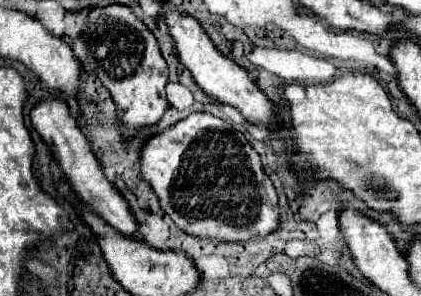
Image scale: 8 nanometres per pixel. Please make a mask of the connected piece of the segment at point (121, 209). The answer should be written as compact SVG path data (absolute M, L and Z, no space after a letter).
M54 97L54 99L44 99L40 103L36 103L30 111L30 121L32 127L40 133L40 137L44 139L44 143L52 149L54 159L58 161L62 173L70 179L70 185L74 187L74 191L80 195L80 199L90 205L106 223L110 223L114 229L118 229L124 235L136 235L138 223L126 203L126 199L114 189L114 185L104 177L100 163L96 161L92 147L88 143L88 139L84 137L84 133L80 131L76 119L70 115L68 105Z

